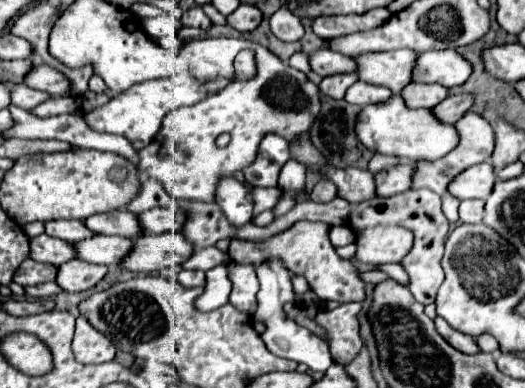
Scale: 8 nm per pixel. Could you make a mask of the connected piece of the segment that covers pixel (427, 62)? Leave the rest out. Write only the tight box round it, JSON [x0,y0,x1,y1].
[412,50,470,88]

